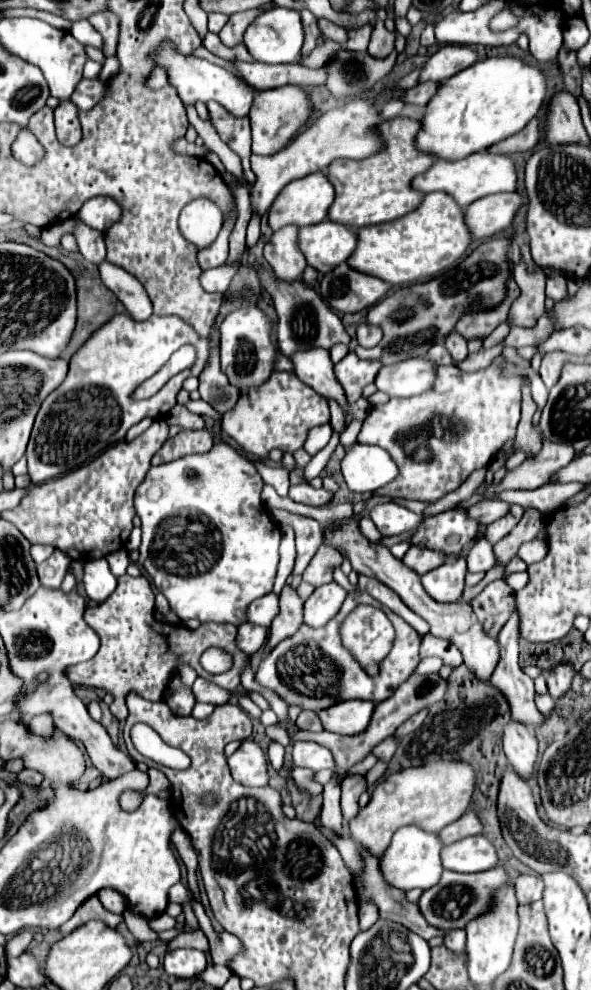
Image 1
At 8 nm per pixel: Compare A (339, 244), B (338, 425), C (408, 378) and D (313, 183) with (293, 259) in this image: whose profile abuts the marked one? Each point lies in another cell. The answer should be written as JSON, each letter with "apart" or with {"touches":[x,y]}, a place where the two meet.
{"A":{"touches":[299,248]},"B":"apart","C":"apart","D":{"touches":[287,225]}}

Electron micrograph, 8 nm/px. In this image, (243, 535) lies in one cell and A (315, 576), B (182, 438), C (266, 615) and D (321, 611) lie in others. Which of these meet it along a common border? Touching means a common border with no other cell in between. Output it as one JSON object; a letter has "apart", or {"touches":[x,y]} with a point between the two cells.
{"A":"apart","B":{"touches":[184,456]},"C":{"touches":[252,602]},"D":"apart"}

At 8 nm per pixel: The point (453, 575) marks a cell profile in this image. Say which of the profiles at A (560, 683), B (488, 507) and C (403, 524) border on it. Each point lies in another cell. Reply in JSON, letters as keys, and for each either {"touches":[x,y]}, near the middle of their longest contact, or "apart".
{"A":"apart","B":"apart","C":"apart"}

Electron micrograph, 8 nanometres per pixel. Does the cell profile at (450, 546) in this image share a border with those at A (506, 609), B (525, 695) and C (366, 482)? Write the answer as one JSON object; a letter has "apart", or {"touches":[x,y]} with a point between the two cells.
{"A":"apart","B":"apart","C":"apart"}

